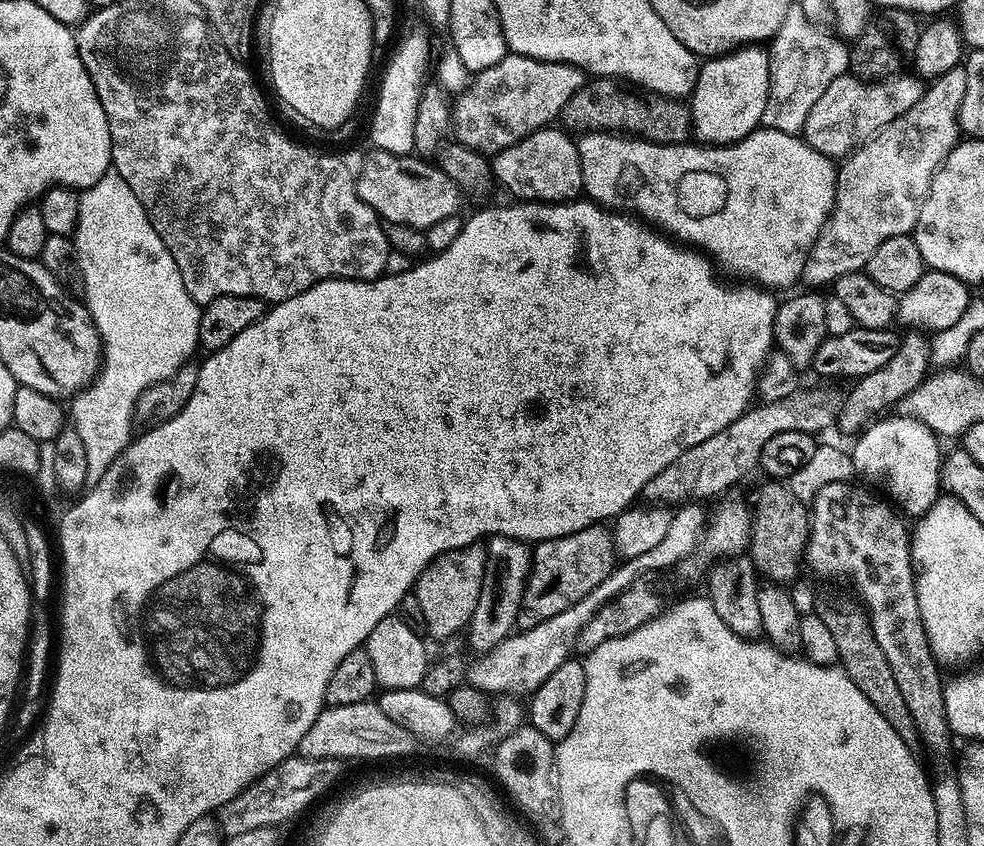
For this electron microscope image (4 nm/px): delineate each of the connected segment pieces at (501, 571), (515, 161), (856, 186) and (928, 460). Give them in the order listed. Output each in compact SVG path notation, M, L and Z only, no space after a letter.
M493 536L487 541L484 553L486 574L482 578L482 594L478 594L478 606L474 606L474 614L466 629L468 644L476 654L488 653L511 636L517 627L524 597L524 583L528 580L528 570L532 564L532 553L523 540Z
M540 128L491 157L491 175L495 183L497 180L512 195L509 197L520 202L561 204L564 200L575 200L583 193L582 162L578 162L576 140L568 137L571 135L567 131L557 128Z
M958 66L954 70L946 70L946 74L935 77L925 87L922 98L918 98L918 102L914 102L914 106L910 106L910 110L906 110L906 114L902 114L898 118L894 118L894 122L890 122L884 128L879 128L874 135L871 136L864 143L859 144L857 148L849 152L847 156L839 161L836 169L836 197L832 206L832 212L825 220L824 225L820 228L818 238L814 242L814 246L808 252L808 257L804 263L804 272L802 275L803 283L809 289L820 290L823 284L831 285L842 274L850 274L851 272L859 272L867 269L870 262L870 254L874 254L874 250L878 250L878 246L882 246L882 242L886 242L886 238L894 238L895 236L907 236L913 231L918 222L918 214L920 213L920 203L926 198L926 194L930 190L930 182L934 178L934 174L940 168L940 164L948 157L950 150L955 148L958 141L961 139L962 133L960 125L956 123L958 118L958 110L962 106L962 97L966 95L966 70L963 66Z
M894 416L890 420L882 420L874 424L865 427L859 433L860 441L850 448L855 475L865 476L869 480L867 481L869 485L877 484L881 488L879 491L905 517L919 518L926 515L942 492L941 441L936 433L931 432L924 424L908 417Z

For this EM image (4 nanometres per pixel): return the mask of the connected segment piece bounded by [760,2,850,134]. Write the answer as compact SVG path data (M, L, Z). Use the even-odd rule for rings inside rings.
M800 2L793 3L786 18L782 18L782 26L772 37L770 47L767 49L770 86L766 110L762 110L760 119L763 127L779 132L803 133L804 123L814 102L822 98L826 86L830 86L834 78L845 75L850 68L849 45L843 39L832 36L819 32L808 21Z

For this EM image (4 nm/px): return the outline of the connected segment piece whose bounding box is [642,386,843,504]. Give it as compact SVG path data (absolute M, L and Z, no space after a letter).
M824 386L828 388L818 388L816 390L807 390L807 388L802 388L799 390L799 392L795 392L794 395L791 395L789 398L782 398L777 400L776 402L762 402L761 405L758 406L758 404L753 405L752 407L749 407L747 411L743 413L738 419L736 419L734 422L730 424L730 426L726 426L725 429L720 430L717 432L717 434L714 434L711 438L706 438L705 442L700 442L696 446L692 446L690 450L686 450L683 452L682 455L679 455L678 458L674 460L673 463L670 464L667 468L662 470L661 474L655 475L654 478L650 480L646 484L643 490L643 497L650 502L661 502L664 504L671 504L670 502L674 502L673 504L681 504L688 501L691 501L692 499L696 500L707 500L706 498L710 498L712 496L716 496L720 493L722 493L724 490L732 487L734 484L738 483L744 476L748 475L752 470L753 472L757 469L757 466L760 463L760 458L762 454L762 449L768 442L770 442L771 438L774 438L777 434L785 433L789 430L798 430L802 433L810 433L810 434L820 434L820 431L826 429L826 428L832 428L833 424L836 421L836 417L839 416L840 408L843 404L843 397L830 389L833 387L830 386Z

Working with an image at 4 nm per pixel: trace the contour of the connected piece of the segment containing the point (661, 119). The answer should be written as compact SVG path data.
M592 78L566 102L562 113L563 127L577 128L577 133L614 132L655 144L686 144L693 139L691 107L683 99L659 96L619 78Z

